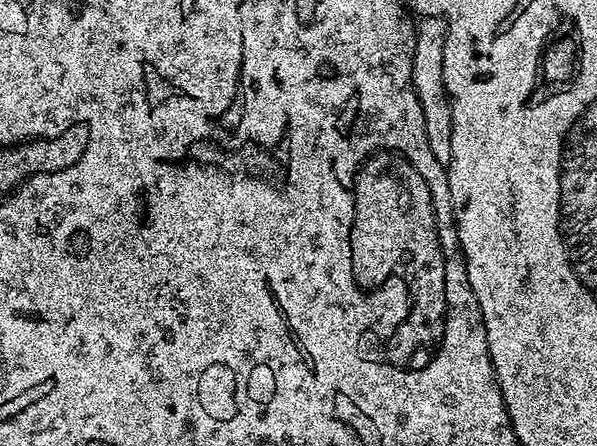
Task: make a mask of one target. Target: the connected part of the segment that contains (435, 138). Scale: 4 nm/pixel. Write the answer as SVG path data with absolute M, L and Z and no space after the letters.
M445 17L423 18L417 25L416 43L414 44L414 64L412 65L412 87L422 104L422 120L426 120L426 140L430 140L430 152L447 168L452 159L450 139L454 137L452 123L452 105L442 80L442 52L446 48L448 22Z

